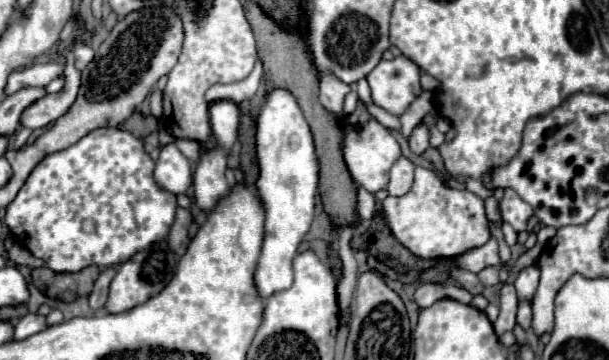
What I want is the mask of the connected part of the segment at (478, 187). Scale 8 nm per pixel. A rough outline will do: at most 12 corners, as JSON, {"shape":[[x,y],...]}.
{"shape":[[467,180],[465,186],[481,200],[493,196],[481,180]]}

